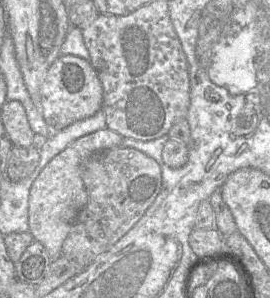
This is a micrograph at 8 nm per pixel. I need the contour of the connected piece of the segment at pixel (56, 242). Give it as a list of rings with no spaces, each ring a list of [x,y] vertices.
[[[106,128],[83,136],[54,157],[33,182],[29,195],[29,232],[40,242],[51,260],[61,256],[64,240],[71,231],[78,213],[88,202],[81,177],[83,161],[90,155],[121,146],[122,136]]]

